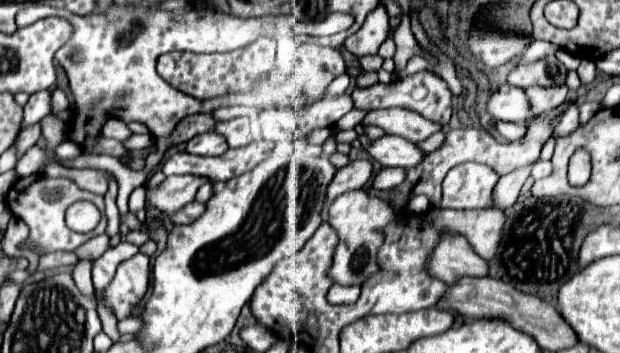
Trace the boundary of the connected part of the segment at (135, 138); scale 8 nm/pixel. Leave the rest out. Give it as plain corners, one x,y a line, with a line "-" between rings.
147,133
147,135
131,135
129,139
123,141
123,147
125,149
147,149
153,143
155,143
155,139
153,139
151,133

